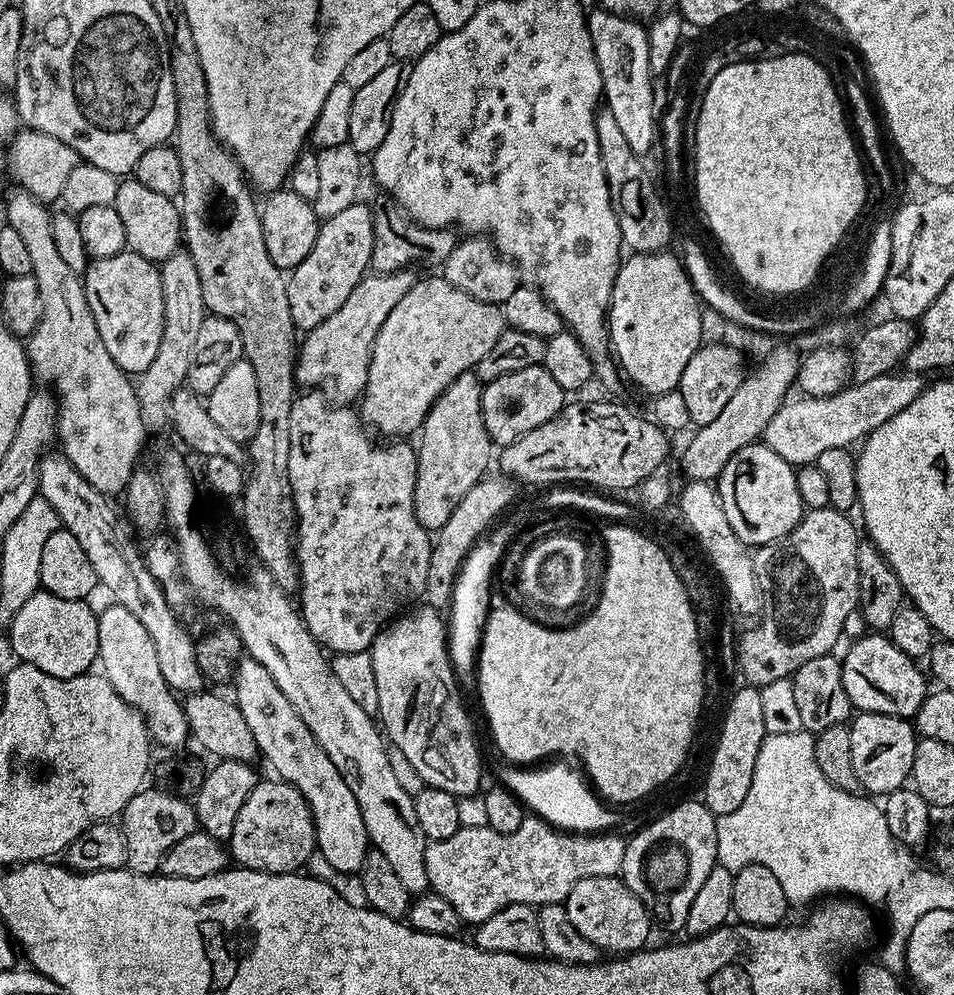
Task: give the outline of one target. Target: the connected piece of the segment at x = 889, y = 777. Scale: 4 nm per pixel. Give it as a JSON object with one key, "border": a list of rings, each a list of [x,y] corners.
{"border":[[[860,712],[850,724],[850,758],[860,788],[876,798],[887,798],[909,783],[918,733],[903,716]]]}

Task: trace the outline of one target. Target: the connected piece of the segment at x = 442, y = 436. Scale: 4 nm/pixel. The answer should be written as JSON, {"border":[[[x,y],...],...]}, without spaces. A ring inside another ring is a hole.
{"border":[[[475,371],[463,372],[445,392],[430,406],[424,424],[420,427],[418,439],[420,444],[415,445],[416,450],[416,477],[414,478],[414,514],[418,522],[430,533],[439,533],[442,526],[454,514],[454,506],[470,494],[470,490],[479,480],[485,479],[488,463],[494,460],[494,445],[486,434],[486,426],[482,422],[482,406],[480,393],[482,385]]]}

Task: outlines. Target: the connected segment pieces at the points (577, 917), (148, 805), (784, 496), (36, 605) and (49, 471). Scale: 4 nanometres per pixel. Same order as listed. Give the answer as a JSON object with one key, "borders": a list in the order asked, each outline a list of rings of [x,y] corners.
{"borders":[[[[620,876],[582,878],[582,882],[570,890],[563,906],[570,914],[570,922],[574,922],[574,930],[578,930],[582,938],[594,942],[604,954],[639,952],[649,943],[648,935],[654,929],[654,921],[646,906],[627,888]]],[[[148,786],[134,794],[134,798],[126,802],[118,817],[118,823],[126,838],[126,867],[129,872],[137,872],[143,876],[159,873],[162,858],[166,858],[170,846],[174,846],[174,842],[182,842],[182,838],[198,828],[193,805],[185,797],[165,792],[159,786]]],[[[763,442],[738,450],[738,454],[726,462],[714,487],[734,534],[738,534],[738,538],[749,546],[769,544],[790,534],[806,511],[798,494],[796,468],[786,462],[782,454],[774,454],[774,450],[770,450],[770,446]]],[[[43,590],[27,600],[8,629],[10,646],[21,663],[37,666],[51,677],[70,678],[85,675],[99,659],[99,617],[83,600],[58,598]]],[[[59,450],[49,451],[40,460],[38,495],[54,506],[54,514],[58,514],[63,528],[78,538],[82,550],[86,550],[86,558],[90,558],[90,566],[94,566],[97,581],[112,595],[111,599],[130,610],[130,614],[142,622],[146,634],[150,634],[150,642],[154,642],[154,654],[169,688],[177,694],[205,691],[206,673],[196,661],[193,637],[188,637],[187,630],[180,625],[178,614],[166,602],[160,583],[146,566],[143,551],[139,547],[136,549],[134,541],[124,537],[120,520],[108,501],[111,499],[90,486],[90,482],[78,474],[78,470]]]]}

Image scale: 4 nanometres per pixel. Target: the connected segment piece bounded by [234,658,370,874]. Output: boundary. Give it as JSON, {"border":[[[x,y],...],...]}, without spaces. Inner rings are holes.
{"border":[[[251,658],[241,659],[236,665],[234,699],[238,710],[242,710],[242,718],[250,725],[250,734],[254,734],[257,753],[268,759],[275,775],[298,790],[306,798],[310,806],[310,814],[314,818],[316,846],[322,858],[330,861],[343,872],[359,873],[370,847],[366,834],[366,822],[362,822],[362,810],[358,810],[358,802],[346,786],[346,778],[338,774],[338,766],[330,762],[330,754],[318,746],[314,734],[302,722],[298,710],[290,706],[290,698],[278,690],[278,682],[270,678],[270,670]]]}

